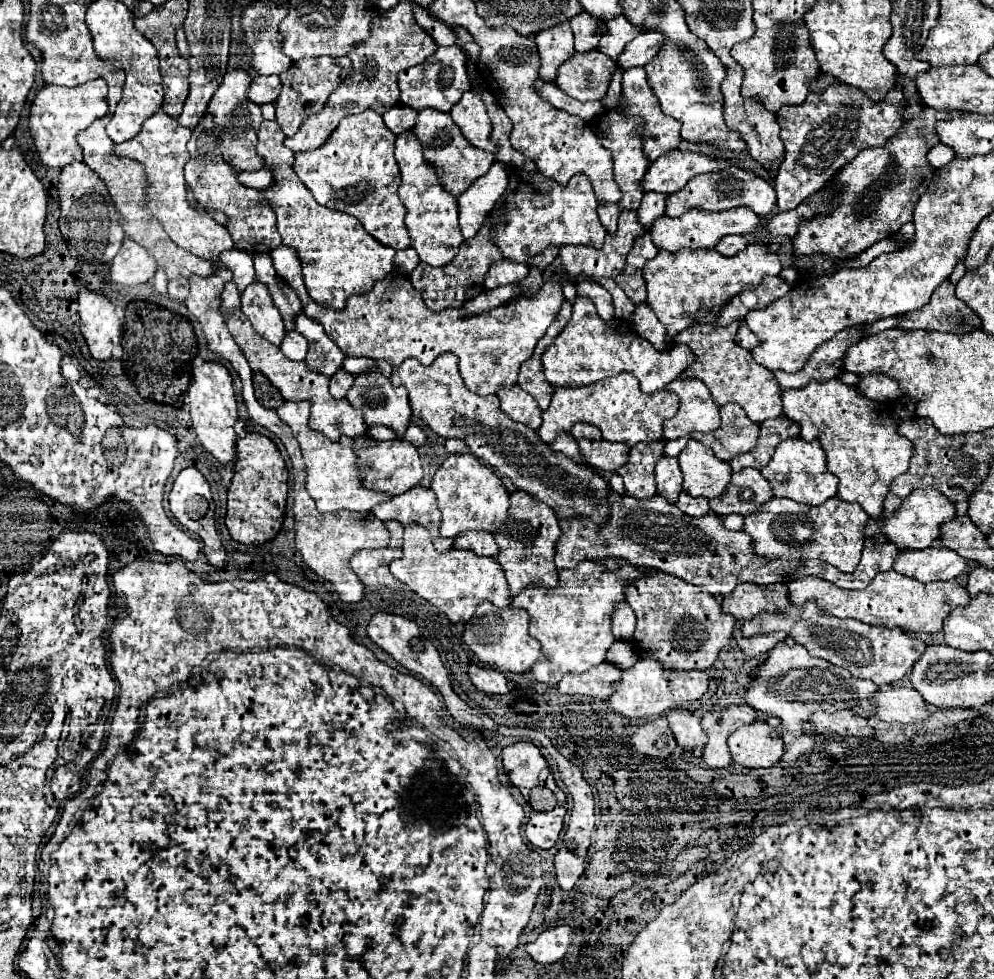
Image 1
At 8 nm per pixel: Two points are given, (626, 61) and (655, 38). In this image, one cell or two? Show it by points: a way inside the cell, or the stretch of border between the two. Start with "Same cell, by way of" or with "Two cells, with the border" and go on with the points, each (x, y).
Same cell, by way of (626, 60)

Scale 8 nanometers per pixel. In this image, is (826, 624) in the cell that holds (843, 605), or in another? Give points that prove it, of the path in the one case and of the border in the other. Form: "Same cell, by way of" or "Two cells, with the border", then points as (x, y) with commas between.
Two cells, with the border (790, 602), (793, 602), (796, 606), (803, 606), (808, 600), (815, 600), (823, 613), (828, 613), (841, 619), (855, 618), (867, 625), (893, 629)

